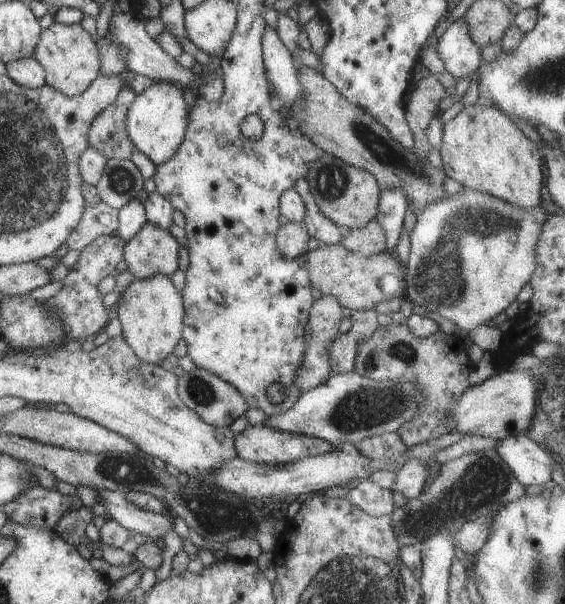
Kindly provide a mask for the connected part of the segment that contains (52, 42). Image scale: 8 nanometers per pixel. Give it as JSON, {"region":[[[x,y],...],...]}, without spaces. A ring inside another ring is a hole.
{"region":[[[53,21],[47,28],[41,29],[32,56],[44,70],[44,84],[65,96],[82,93],[99,74],[96,42],[79,23],[63,24]]]}

